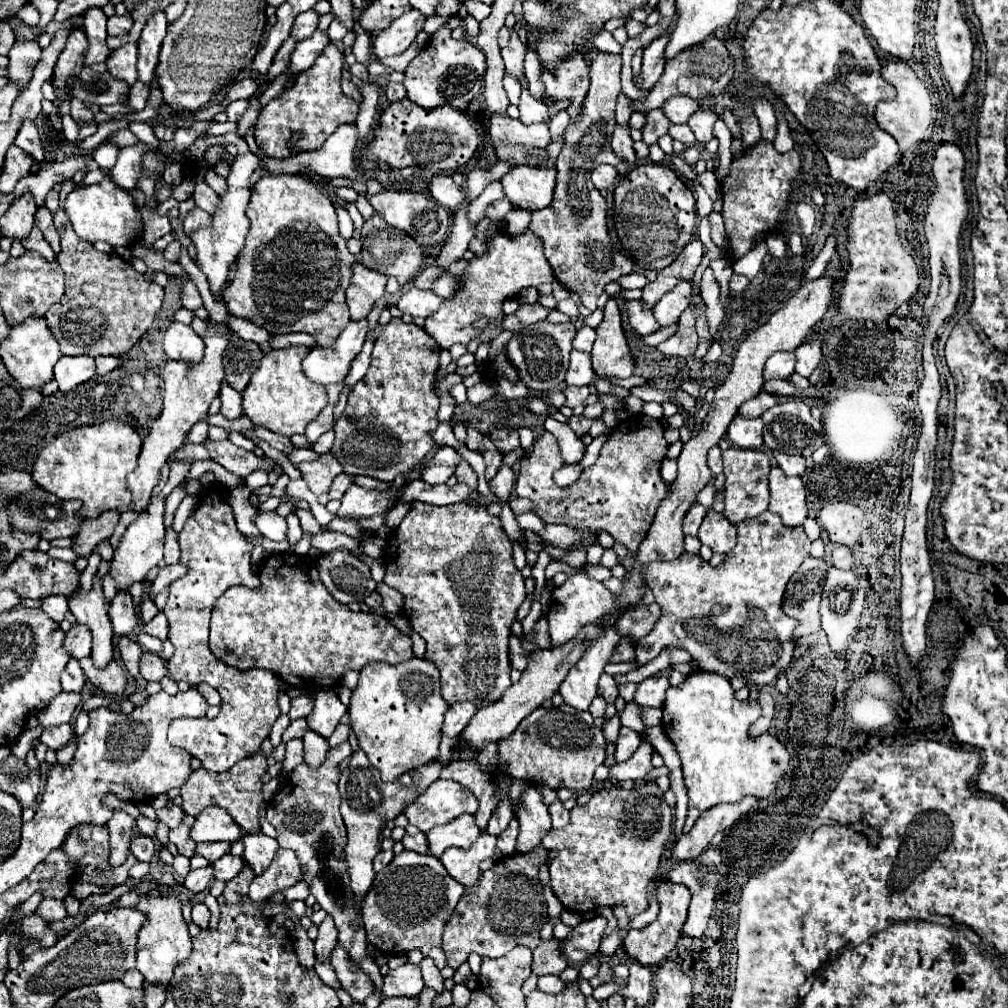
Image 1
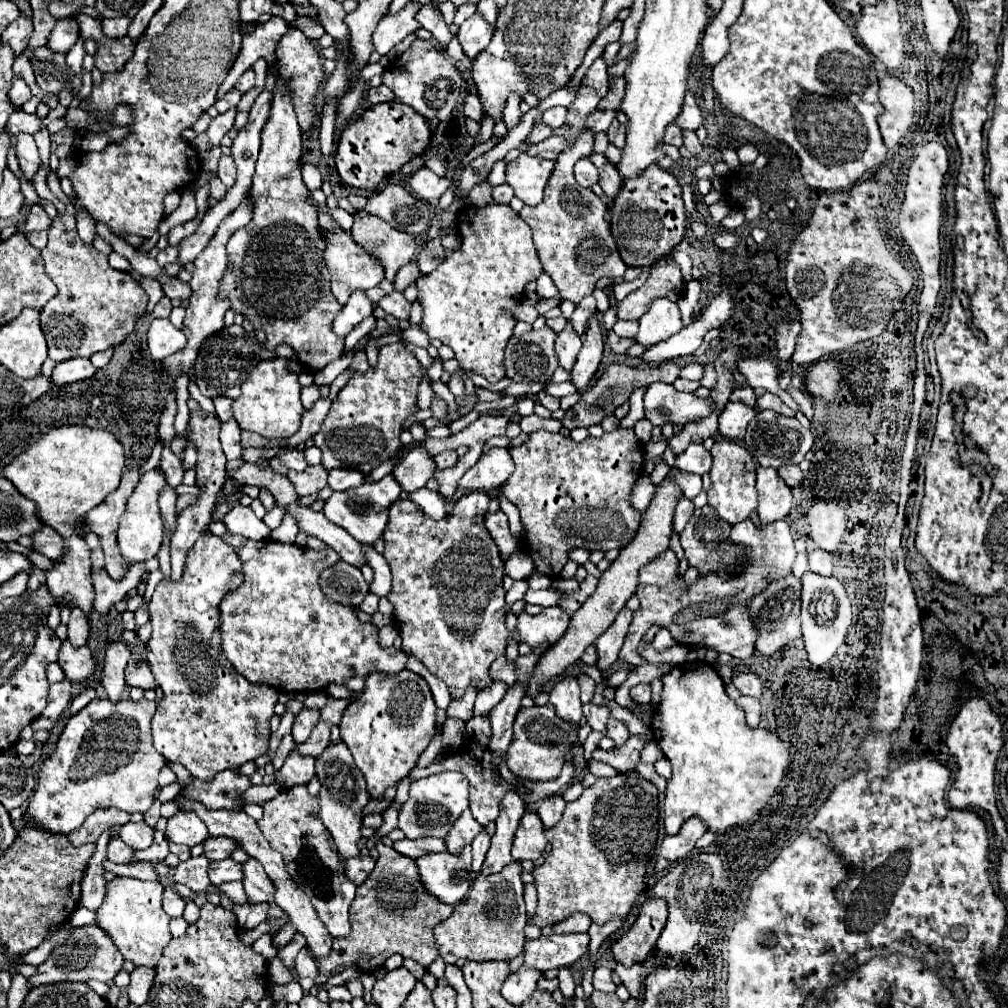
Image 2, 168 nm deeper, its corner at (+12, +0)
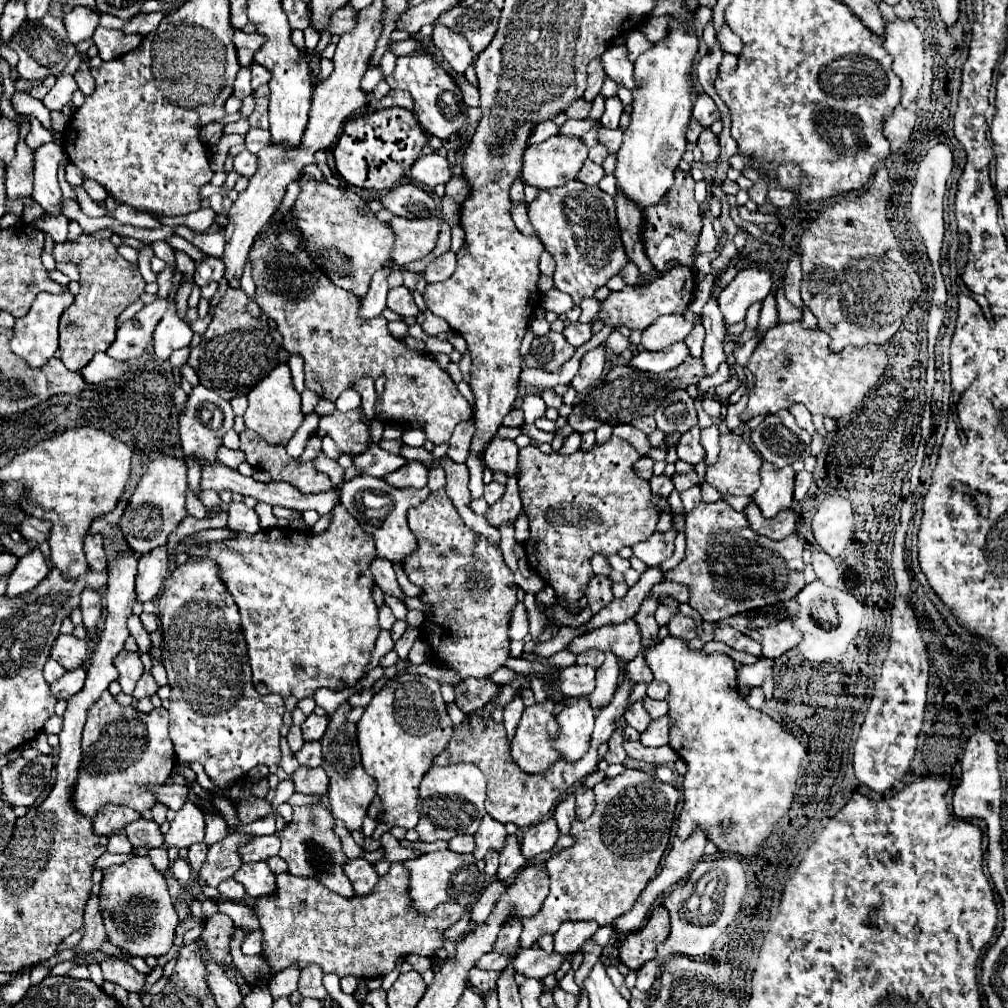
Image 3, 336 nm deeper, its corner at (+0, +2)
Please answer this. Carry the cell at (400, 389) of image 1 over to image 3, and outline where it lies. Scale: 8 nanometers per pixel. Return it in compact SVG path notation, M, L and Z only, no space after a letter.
M362 407L352 409L350 413L324 415L320 417L320 431L330 435L342 453L356 457L376 445L370 439L370 423L362 417Z

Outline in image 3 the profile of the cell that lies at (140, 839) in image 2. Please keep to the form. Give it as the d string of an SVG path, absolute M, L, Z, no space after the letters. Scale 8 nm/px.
M146 819L136 821L134 825L128 825L126 835L134 847L160 847L164 843L160 825Z

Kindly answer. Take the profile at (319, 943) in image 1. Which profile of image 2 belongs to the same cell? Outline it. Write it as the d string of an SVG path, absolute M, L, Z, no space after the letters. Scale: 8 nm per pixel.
M306 947L296 957L296 973L298 973L298 983L302 985L304 993L308 993L312 989L312 985L314 985L318 969L316 969L314 957L310 955L310 951Z

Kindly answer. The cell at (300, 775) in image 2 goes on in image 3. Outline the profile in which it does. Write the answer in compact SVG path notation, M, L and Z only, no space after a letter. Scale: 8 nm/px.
M298 767L292 775L294 787L298 793L316 793L324 795L328 789L328 777L322 767L308 769L308 767Z

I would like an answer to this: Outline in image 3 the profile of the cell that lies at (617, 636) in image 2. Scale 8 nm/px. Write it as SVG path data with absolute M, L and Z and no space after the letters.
M606 651L606 661L596 671L596 689L588 697L592 709L602 709L614 699L614 693L616 693L618 681L620 681L620 673L622 673L620 659L612 651Z

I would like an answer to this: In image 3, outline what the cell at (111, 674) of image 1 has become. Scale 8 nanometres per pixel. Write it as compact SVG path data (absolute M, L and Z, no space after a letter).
M60 635L52 649L52 659L56 659L64 669L72 671L82 667L90 659L88 641L74 635Z

